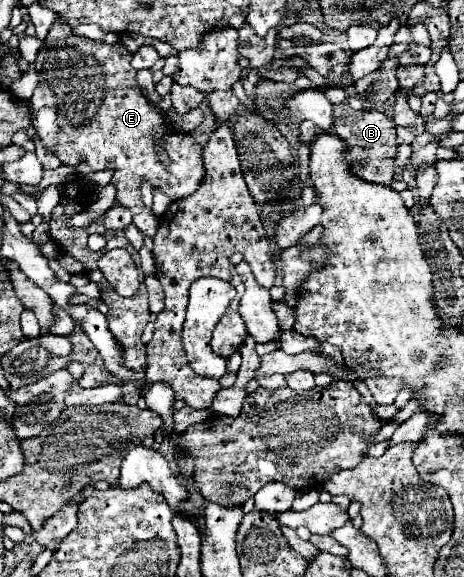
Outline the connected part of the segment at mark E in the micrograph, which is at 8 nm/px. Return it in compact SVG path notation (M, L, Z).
M58 17L58 23L54 23L54 27L48 31L44 45L40 47L36 63L34 63L40 81L30 99L30 103L34 105L32 125L34 125L40 141L44 143L44 147L48 151L56 151L56 155L60 157L60 161L64 165L74 167L80 163L82 157L94 169L106 169L110 163L116 163L116 171L114 171L114 179L112 179L112 185L116 185L116 189L118 189L116 203L128 207L134 213L132 223L144 235L154 235L156 233L156 217L142 203L142 197L140 197L142 179L148 179L154 187L160 187L172 199L184 199L184 197L192 195L200 187L202 175L204 175L202 145L198 145L190 135L168 133L164 137L164 149L168 151L172 165L164 167L158 161L152 133L162 129L164 117L160 113L156 113L152 109L150 101L142 95L142 89L136 83L136 69L130 65L130 59L132 59L132 53L122 43L108 45L102 41L78 37L72 33L66 19Z

